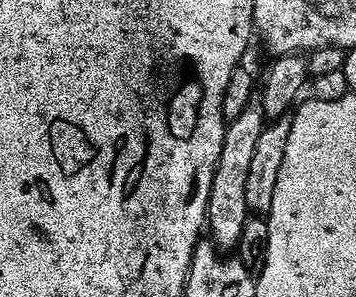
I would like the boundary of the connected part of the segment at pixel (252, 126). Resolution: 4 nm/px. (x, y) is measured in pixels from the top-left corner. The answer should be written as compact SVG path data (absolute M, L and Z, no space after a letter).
M254 99L243 109L243 115L239 115L239 119L230 121L225 126L223 147L219 151L219 163L211 179L211 191L205 208L208 236L222 251L236 250L239 235L243 235L243 223L251 216L247 207L247 171L255 152L255 142L259 140L266 124L267 118L261 102Z

